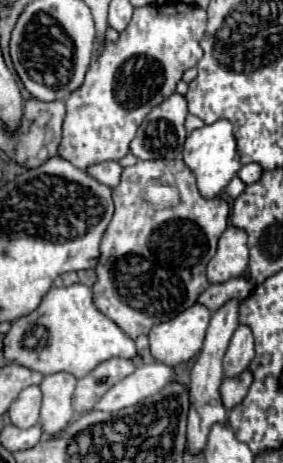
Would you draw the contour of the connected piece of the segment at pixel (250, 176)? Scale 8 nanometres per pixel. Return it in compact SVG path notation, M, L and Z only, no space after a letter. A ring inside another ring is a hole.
M244 164L238 172L238 176L246 182L246 184L254 184L260 176L262 176L262 166L260 164Z

